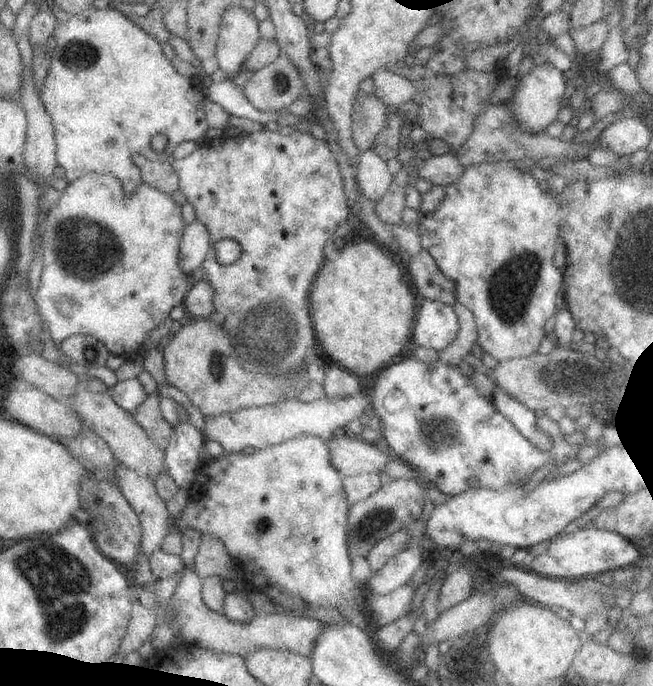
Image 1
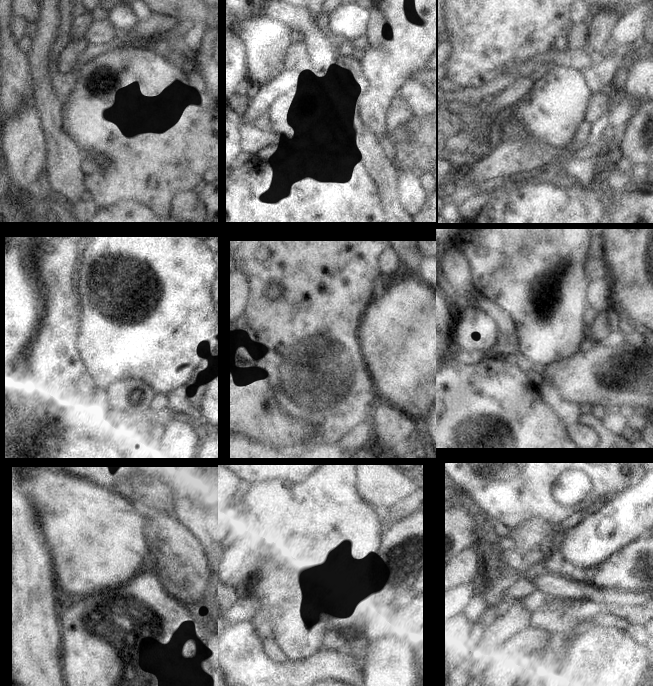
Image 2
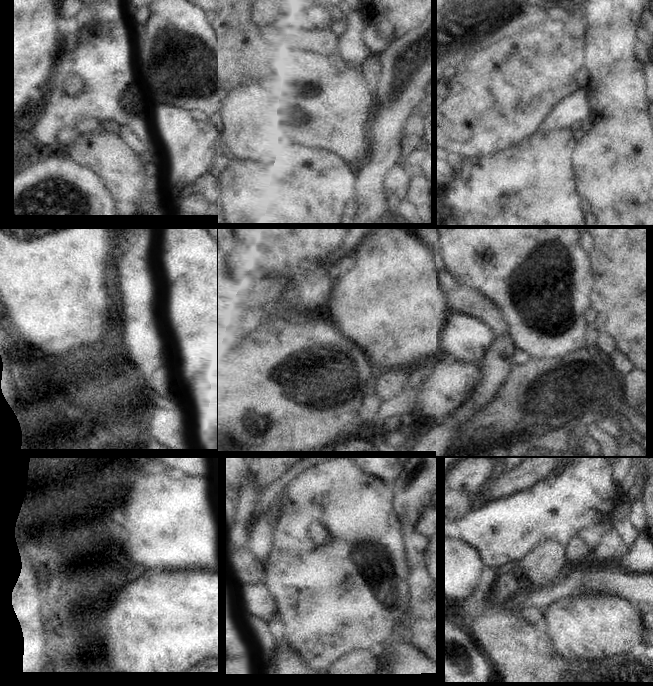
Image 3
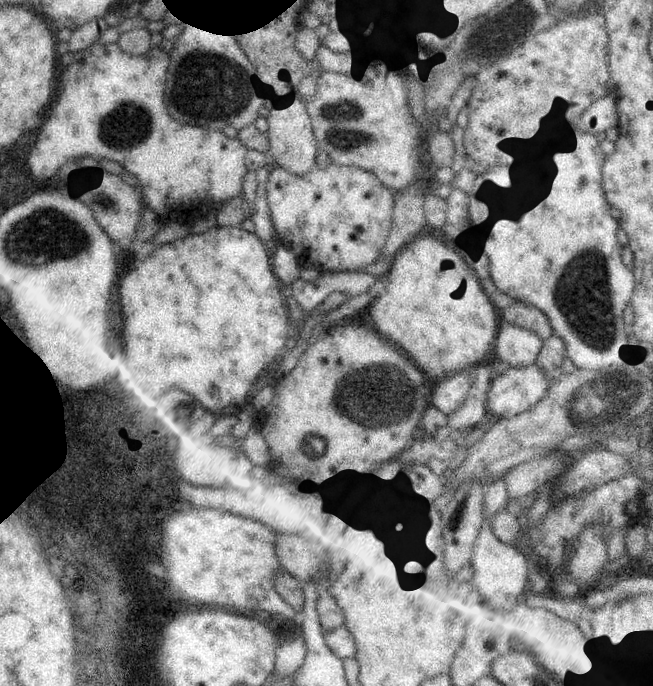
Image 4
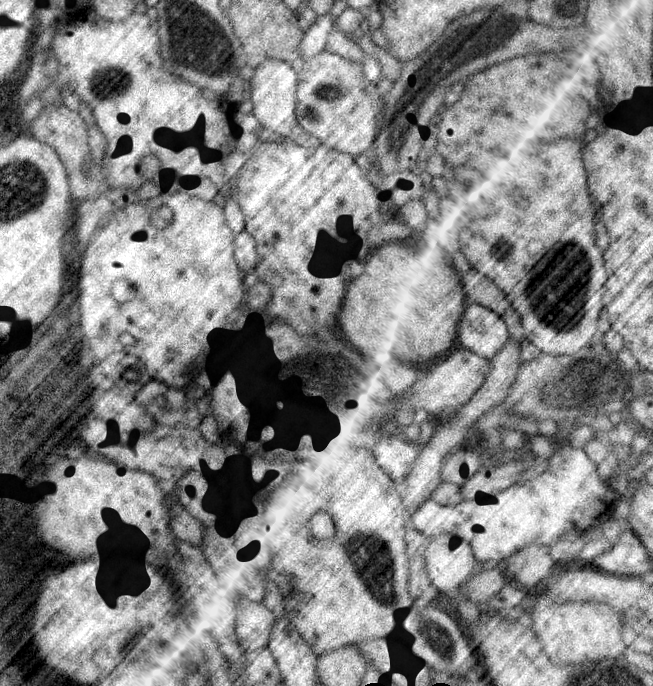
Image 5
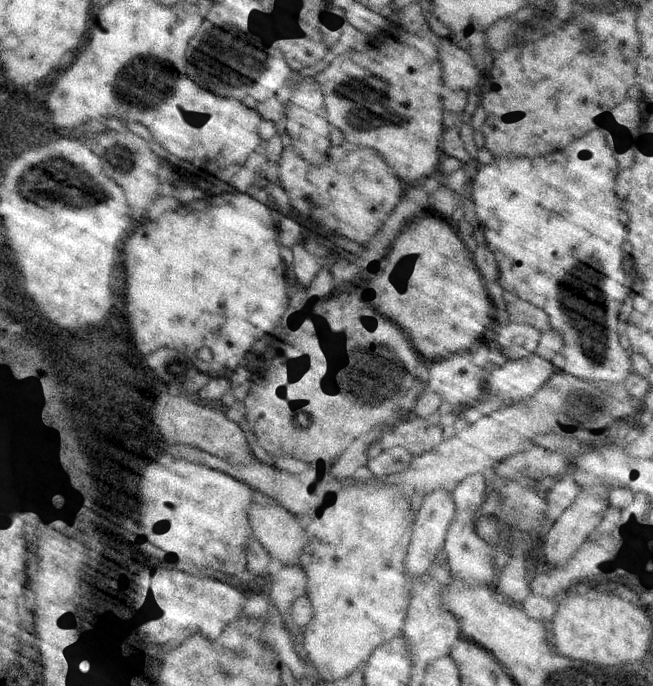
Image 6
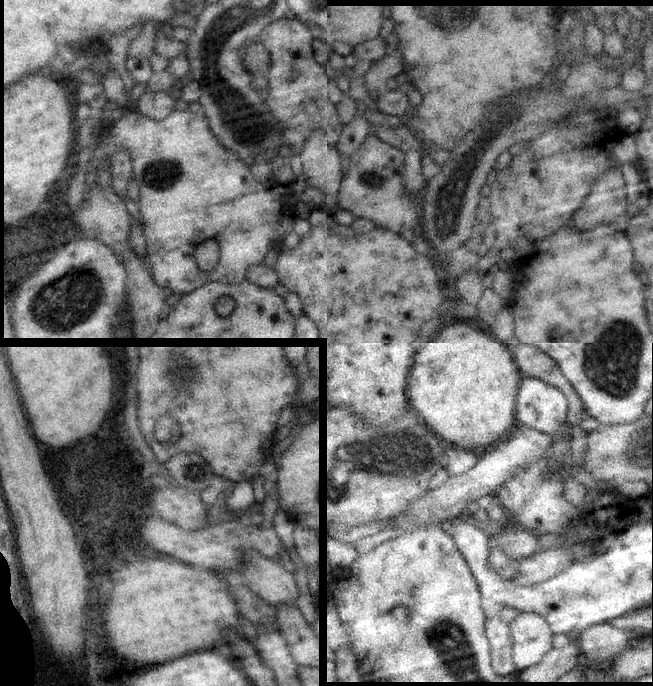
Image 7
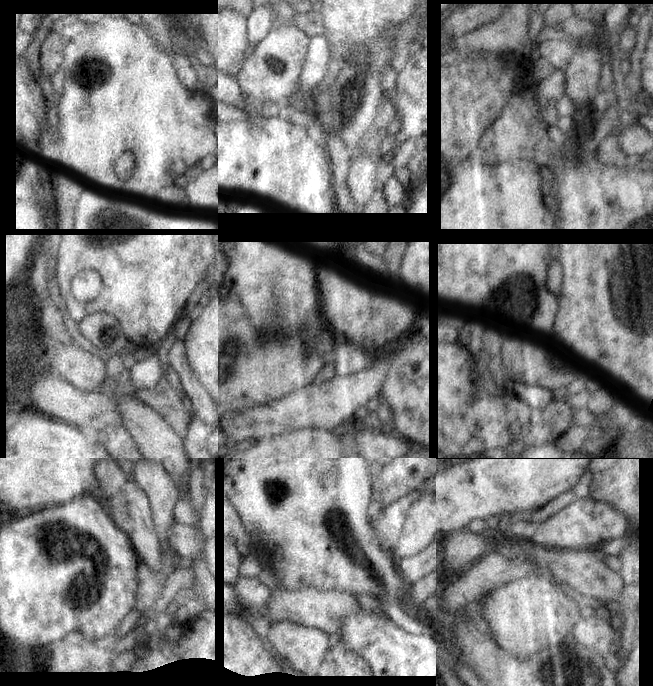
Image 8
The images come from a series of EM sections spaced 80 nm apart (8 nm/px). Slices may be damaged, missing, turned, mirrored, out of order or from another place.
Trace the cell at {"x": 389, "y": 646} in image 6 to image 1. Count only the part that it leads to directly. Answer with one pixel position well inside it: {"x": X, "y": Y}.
{"x": 285, "y": 673}

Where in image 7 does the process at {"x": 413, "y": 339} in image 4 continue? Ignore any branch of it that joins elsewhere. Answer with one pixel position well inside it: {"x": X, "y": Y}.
{"x": 464, "y": 383}

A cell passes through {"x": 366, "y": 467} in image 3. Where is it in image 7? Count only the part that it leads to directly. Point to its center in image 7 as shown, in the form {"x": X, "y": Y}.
{"x": 644, "y": 564}

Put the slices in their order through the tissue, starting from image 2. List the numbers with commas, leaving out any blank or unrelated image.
2, 1, 8, 7, 5, 3, 4, 6

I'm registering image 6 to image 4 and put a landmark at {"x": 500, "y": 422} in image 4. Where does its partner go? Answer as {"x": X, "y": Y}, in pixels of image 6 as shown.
{"x": 488, "y": 416}

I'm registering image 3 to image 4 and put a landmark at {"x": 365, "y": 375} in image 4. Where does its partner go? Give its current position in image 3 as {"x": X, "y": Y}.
{"x": 315, "y": 354}

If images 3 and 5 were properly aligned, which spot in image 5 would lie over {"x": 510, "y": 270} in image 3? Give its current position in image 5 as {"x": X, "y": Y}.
{"x": 527, "y": 265}

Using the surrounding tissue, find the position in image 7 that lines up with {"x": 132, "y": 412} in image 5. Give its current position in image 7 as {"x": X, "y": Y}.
{"x": 203, "y": 511}

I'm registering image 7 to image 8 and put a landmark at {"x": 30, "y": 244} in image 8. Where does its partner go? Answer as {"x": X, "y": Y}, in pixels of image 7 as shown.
{"x": 106, "y": 393}

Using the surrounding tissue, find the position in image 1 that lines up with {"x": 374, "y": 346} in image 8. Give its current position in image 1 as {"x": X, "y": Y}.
{"x": 368, "y": 368}

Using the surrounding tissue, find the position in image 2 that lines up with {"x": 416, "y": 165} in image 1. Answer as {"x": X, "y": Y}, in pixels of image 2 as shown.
{"x": 449, "y": 176}

